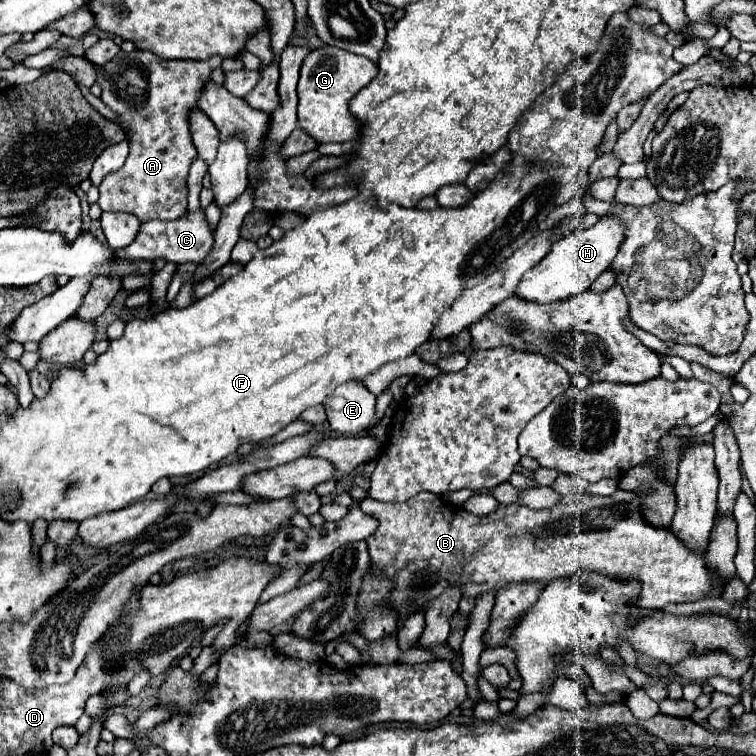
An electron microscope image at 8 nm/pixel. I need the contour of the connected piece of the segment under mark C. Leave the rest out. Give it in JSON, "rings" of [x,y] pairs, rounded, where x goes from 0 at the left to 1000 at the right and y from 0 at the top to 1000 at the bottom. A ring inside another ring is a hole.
{"rings":[[[247,282],[245,287],[237,287],[231,292],[192,292],[187,295],[184,311],[181,316],[165,327],[165,329],[155,329],[155,340],[165,340],[165,343],[194,343],[194,345],[205,345],[210,340],[216,340],[218,345],[229,345],[229,348],[247,348],[247,345],[258,345],[258,348],[269,348],[269,343],[274,340],[274,335],[282,327],[282,308],[276,306],[276,298],[271,292],[271,282]]]}

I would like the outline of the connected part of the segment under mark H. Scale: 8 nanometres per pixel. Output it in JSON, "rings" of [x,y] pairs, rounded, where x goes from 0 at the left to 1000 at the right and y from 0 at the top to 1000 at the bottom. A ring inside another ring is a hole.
{"rings":[[[803,284],[792,287],[784,300],[758,306],[747,316],[742,316],[739,324],[731,324],[726,337],[694,361],[689,377],[681,382],[681,390],[710,401],[729,401],[771,388],[808,351],[816,329],[821,327],[821,319],[827,319],[827,292]]]}

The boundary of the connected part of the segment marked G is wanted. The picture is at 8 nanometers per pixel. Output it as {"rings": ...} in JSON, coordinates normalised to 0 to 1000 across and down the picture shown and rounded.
{"rings":[[[448,62],[414,65],[401,86],[393,112],[396,126],[396,165],[422,189],[456,189],[478,179],[480,163],[462,147],[462,134],[491,110],[499,99],[499,86],[485,75],[454,67]]]}

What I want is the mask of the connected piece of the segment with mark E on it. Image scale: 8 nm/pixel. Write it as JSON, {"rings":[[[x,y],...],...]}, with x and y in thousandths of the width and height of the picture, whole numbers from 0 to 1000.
{"rings":[[[472,501],[448,509],[427,532],[440,570],[475,573],[496,557],[496,522]]]}

